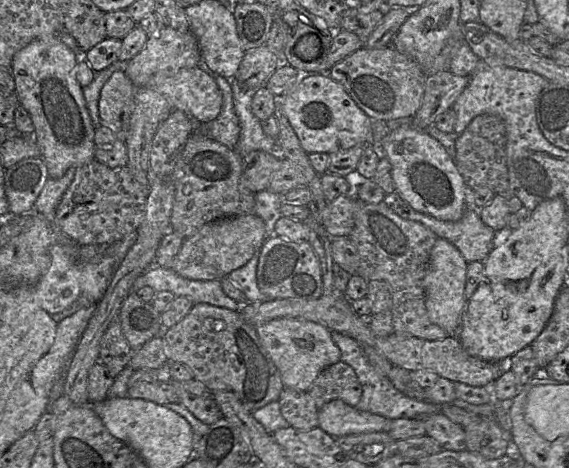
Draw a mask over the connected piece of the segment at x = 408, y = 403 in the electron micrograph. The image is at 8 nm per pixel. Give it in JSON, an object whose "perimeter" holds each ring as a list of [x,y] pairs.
{"perimeter":[[[331,331],[331,337],[334,343],[340,349],[340,360],[347,363],[354,369],[362,386],[361,399],[355,406],[357,410],[377,414],[390,420],[400,418],[424,418],[431,414],[440,412],[441,405],[432,403],[427,400],[418,401],[409,398],[402,392],[398,391],[387,376],[378,373],[376,368],[368,360],[363,347],[356,340],[336,331]]]}

